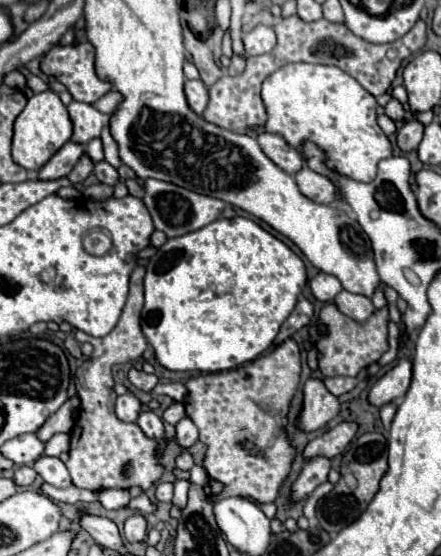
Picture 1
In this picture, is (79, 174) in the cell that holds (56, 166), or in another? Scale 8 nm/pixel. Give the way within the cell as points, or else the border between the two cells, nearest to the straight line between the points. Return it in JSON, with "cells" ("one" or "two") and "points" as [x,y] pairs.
{"cells":"two","points":[[68,177],[69,173],[71,173],[73,167],[77,164],[77,161],[79,161],[79,159],[83,156],[84,152]]}

